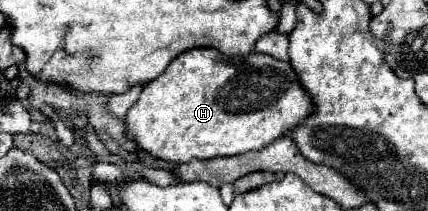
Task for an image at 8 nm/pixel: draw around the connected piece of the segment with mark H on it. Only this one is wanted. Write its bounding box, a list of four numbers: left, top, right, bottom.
[125,48,315,164]

